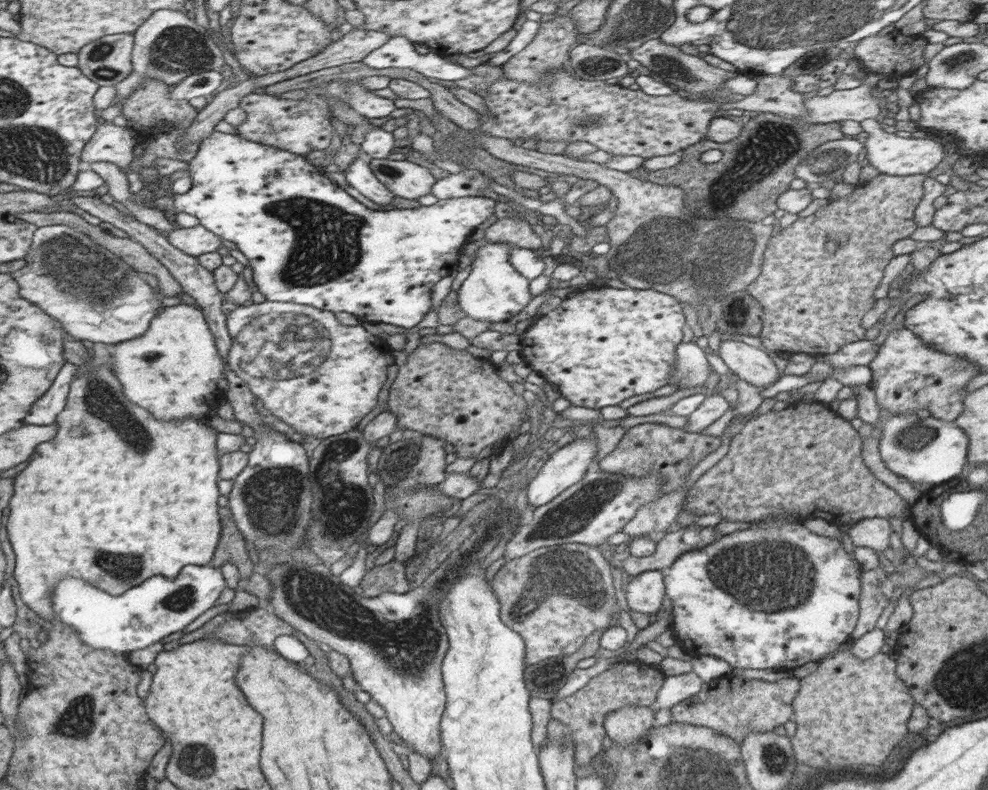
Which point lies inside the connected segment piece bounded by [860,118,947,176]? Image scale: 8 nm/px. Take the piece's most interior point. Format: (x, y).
(889, 154)

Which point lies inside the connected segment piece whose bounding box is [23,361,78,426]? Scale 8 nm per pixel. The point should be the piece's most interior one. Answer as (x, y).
(45, 411)

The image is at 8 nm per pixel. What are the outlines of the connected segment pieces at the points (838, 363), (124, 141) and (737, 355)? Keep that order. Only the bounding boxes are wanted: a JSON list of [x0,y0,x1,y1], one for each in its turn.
[[815,339,878,370],[81,120,134,171],[718,339,780,388]]

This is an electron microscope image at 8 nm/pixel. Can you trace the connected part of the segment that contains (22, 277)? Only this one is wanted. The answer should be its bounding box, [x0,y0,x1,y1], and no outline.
[15,223,163,345]

